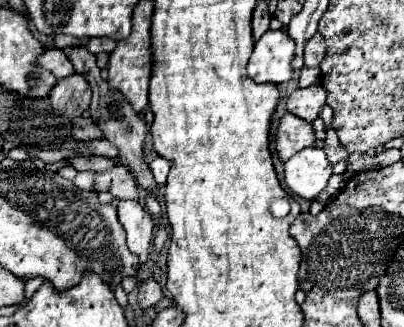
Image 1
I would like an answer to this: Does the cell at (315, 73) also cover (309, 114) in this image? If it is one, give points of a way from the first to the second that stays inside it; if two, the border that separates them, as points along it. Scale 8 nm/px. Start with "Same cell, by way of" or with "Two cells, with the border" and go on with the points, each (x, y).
Two cells, with the border (298, 87), (306, 88), (307, 86), (320, 83)

